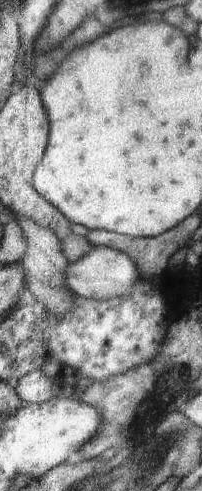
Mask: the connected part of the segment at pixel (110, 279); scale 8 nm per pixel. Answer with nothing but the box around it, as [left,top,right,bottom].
[67,246,141,300]

